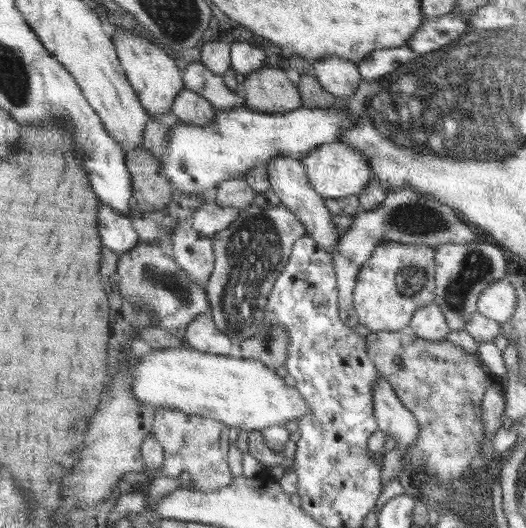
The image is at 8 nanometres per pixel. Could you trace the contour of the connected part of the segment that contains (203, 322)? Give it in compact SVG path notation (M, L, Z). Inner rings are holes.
M206 312L187 325L184 337L188 346L208 353L231 355L230 335L219 330L212 316L210 312Z

